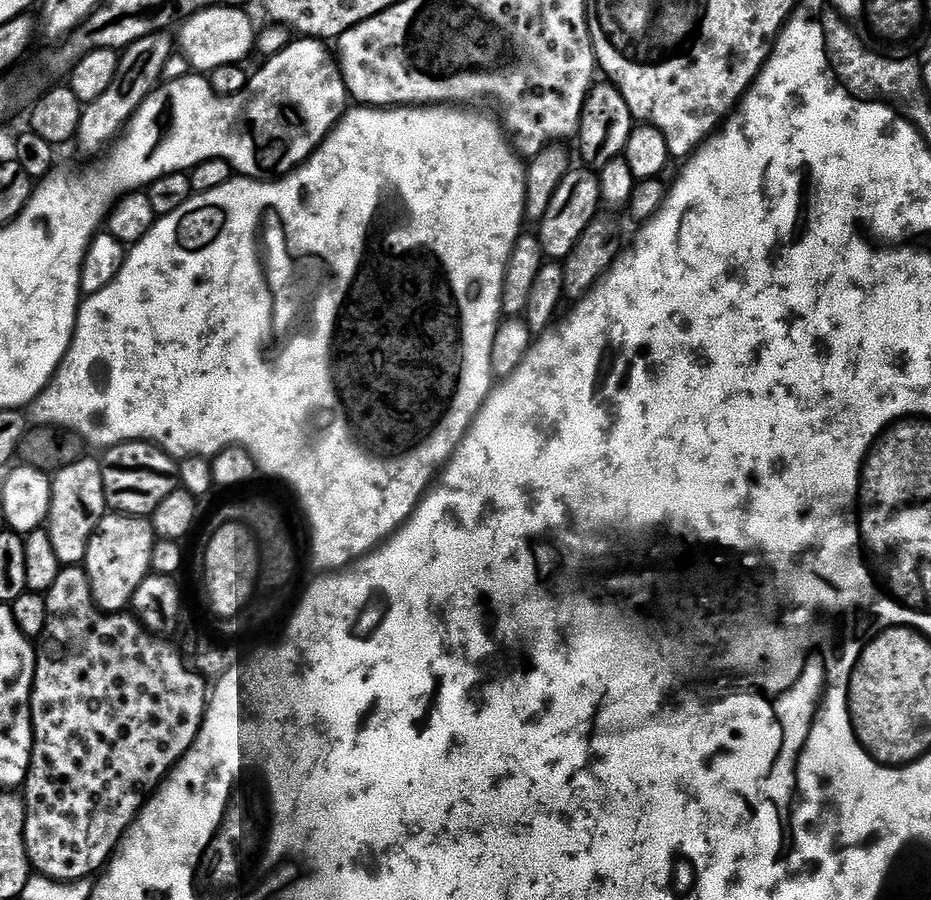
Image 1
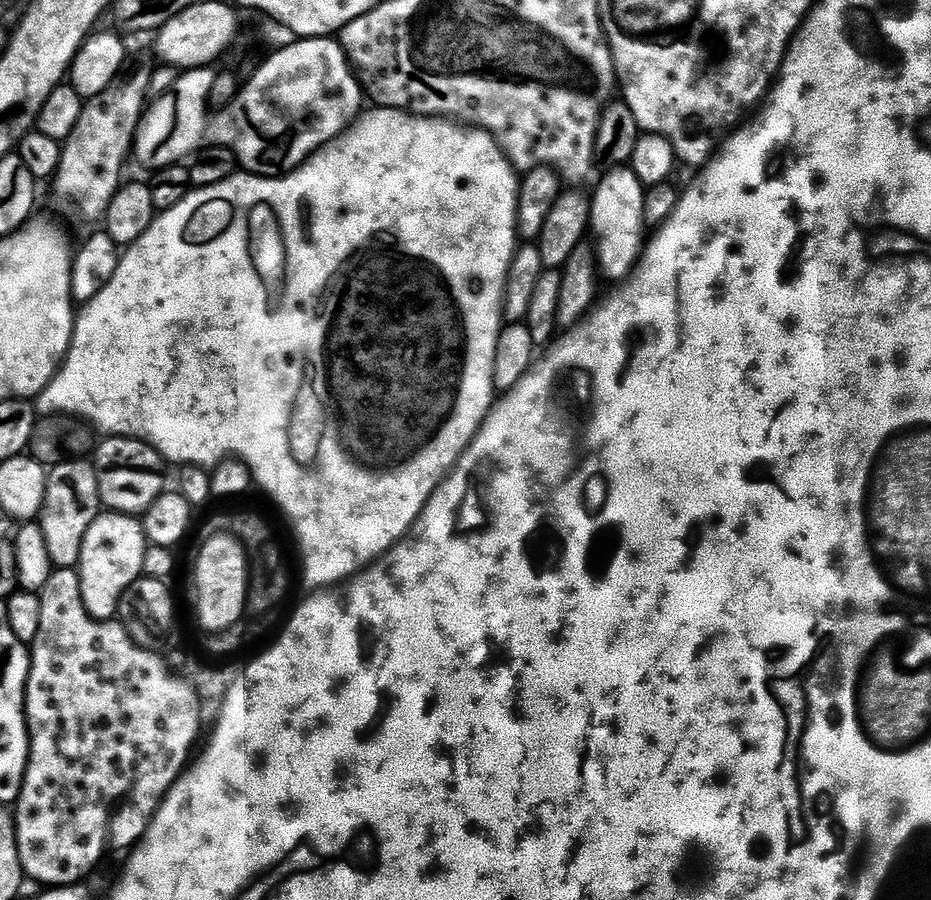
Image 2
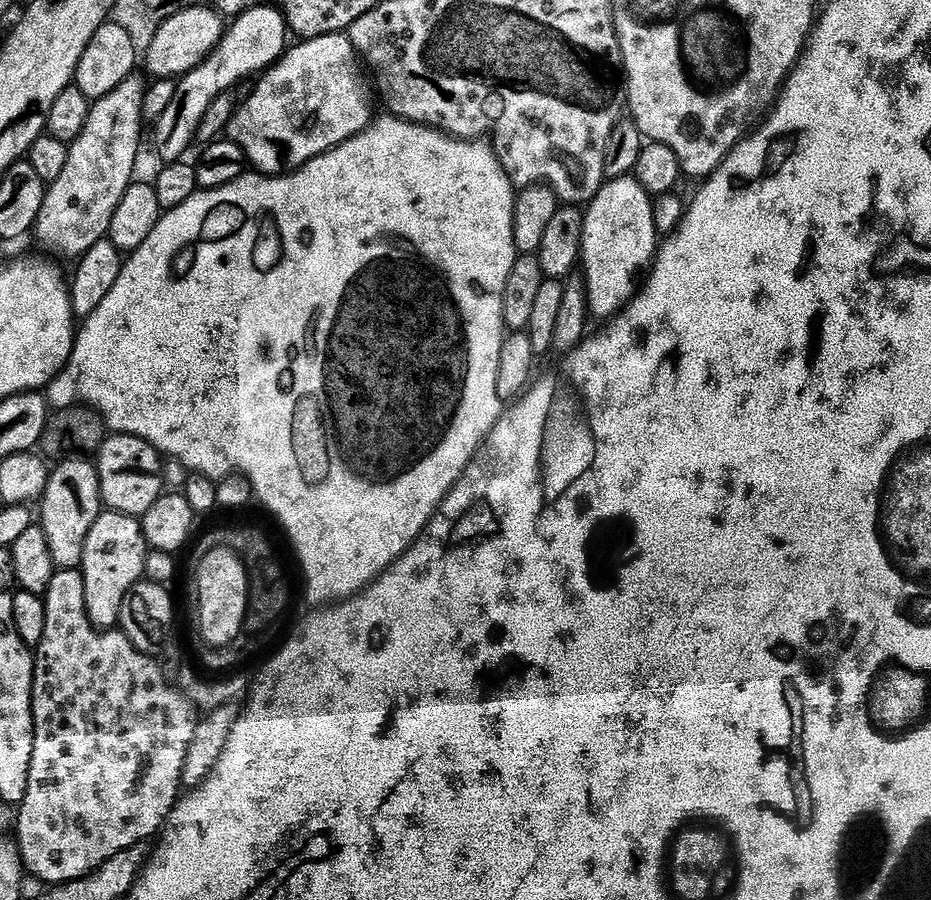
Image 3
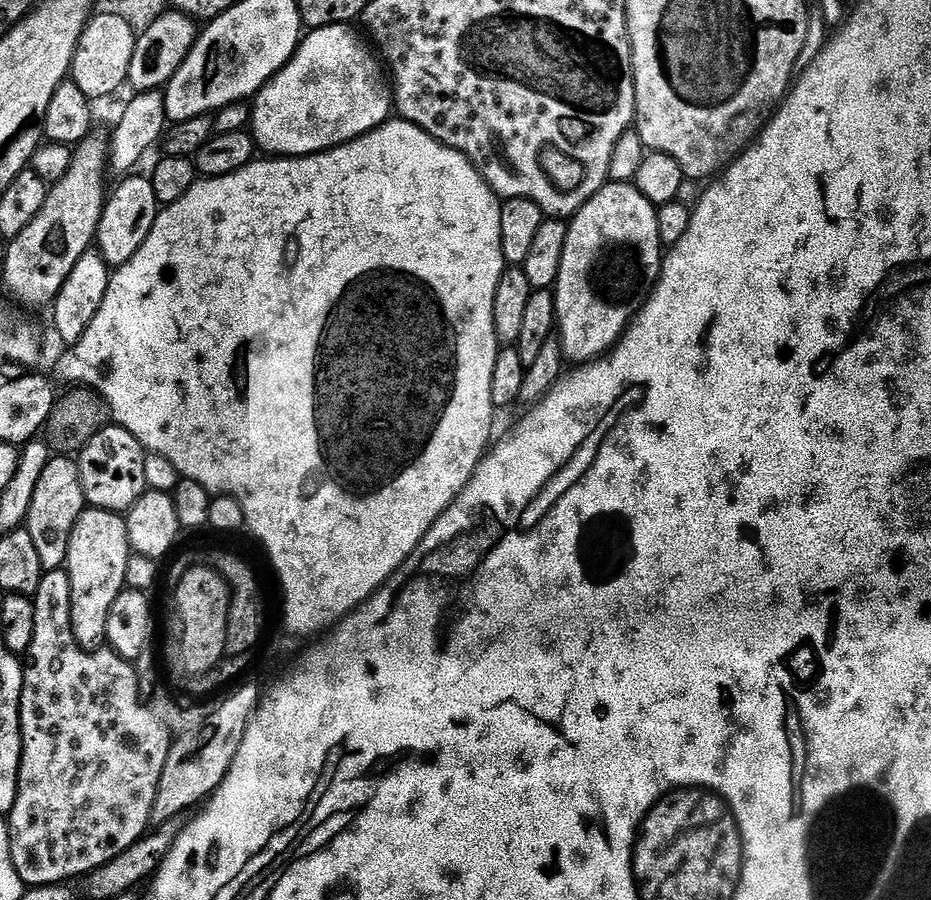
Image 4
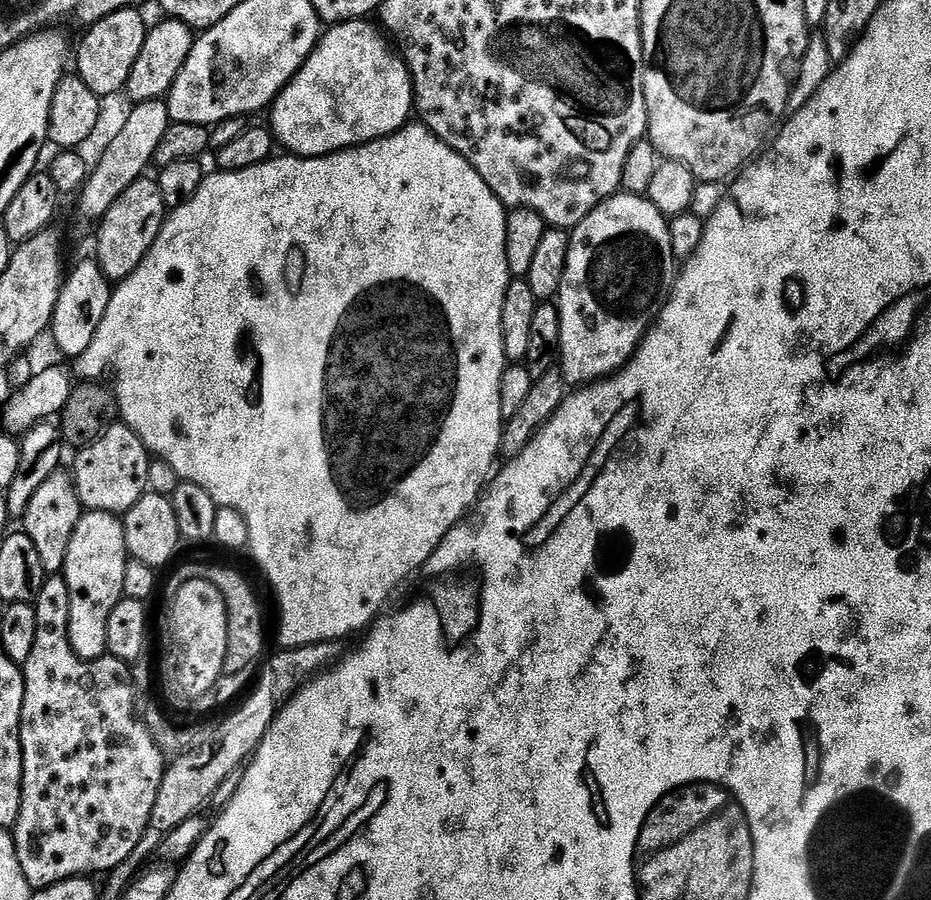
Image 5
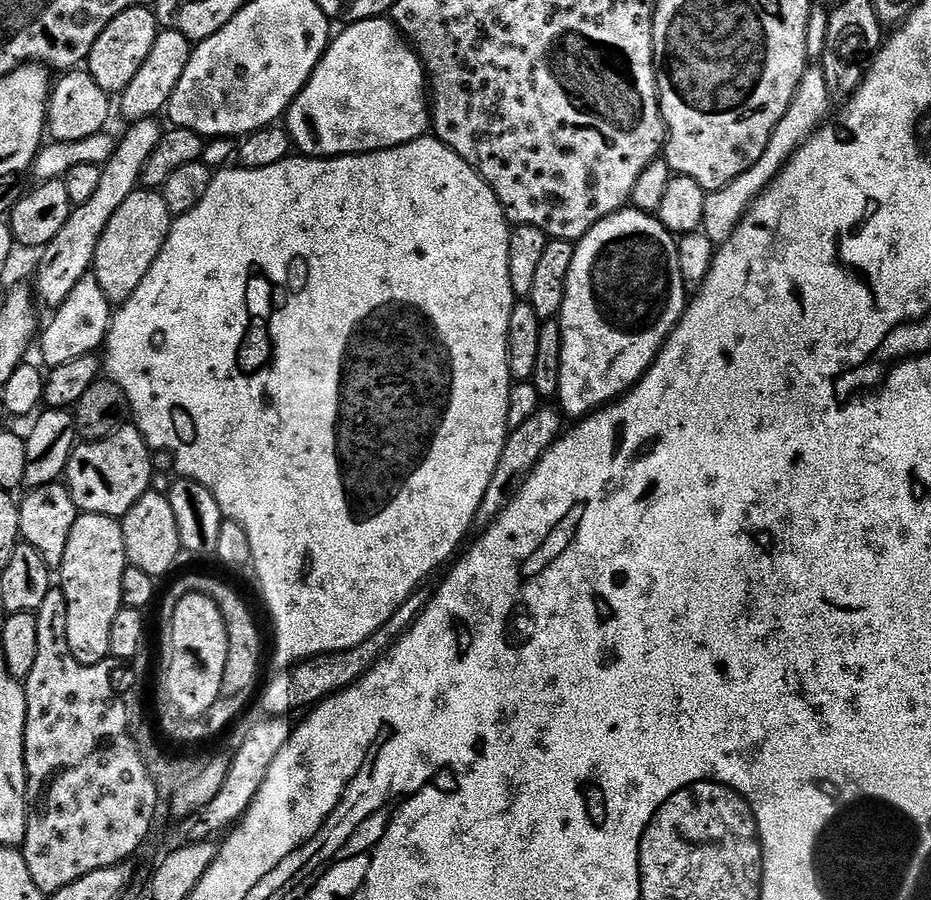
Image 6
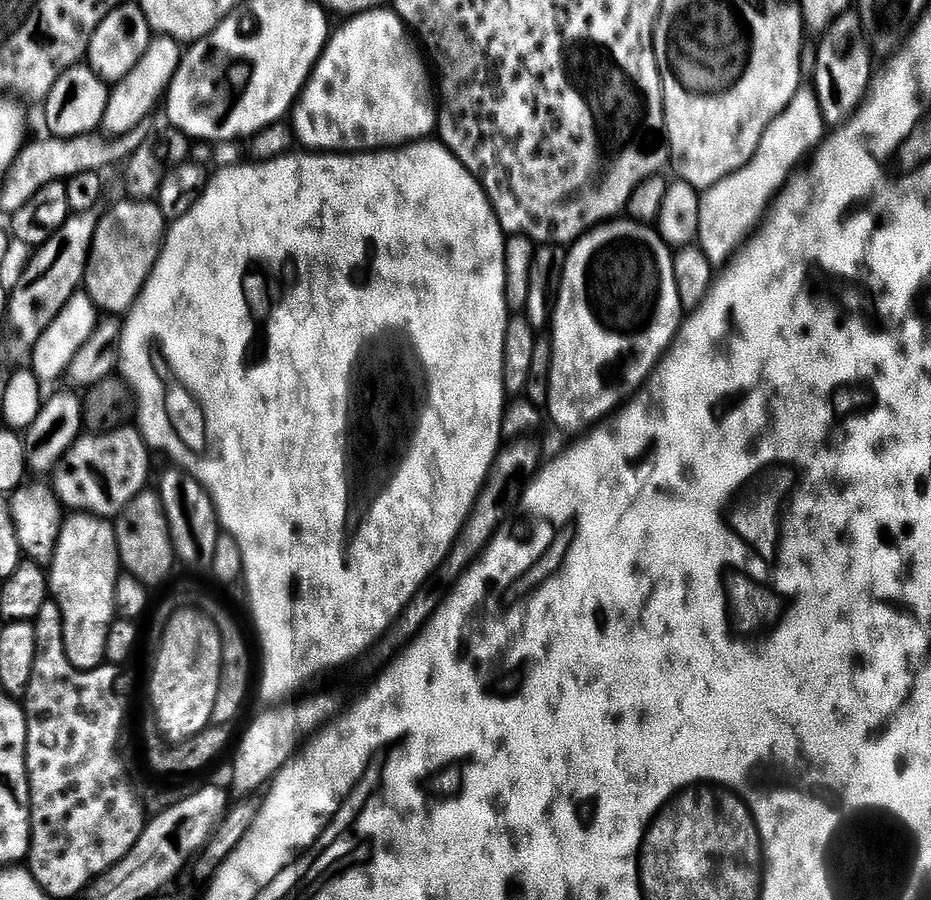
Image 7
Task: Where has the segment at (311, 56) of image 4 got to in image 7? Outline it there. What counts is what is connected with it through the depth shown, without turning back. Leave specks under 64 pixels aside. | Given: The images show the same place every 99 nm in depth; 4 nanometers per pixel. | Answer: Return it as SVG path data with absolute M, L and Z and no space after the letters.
M387 7L373 8L371 12L361 12L343 21L344 25L340 29L333 31L328 38L328 44L324 52L320 55L320 60L316 67L312 69L312 75L308 77L304 91L301 92L299 100L294 105L294 111L290 116L290 123L296 129L296 139L305 149L315 150L320 154L332 154L339 150L344 154L372 154L377 150L387 150L389 148L399 148L401 146L411 146L437 131L438 128L438 104L434 99L434 84L428 81L430 76L430 64L425 53L418 47L413 33L407 24L400 21L400 15Z

